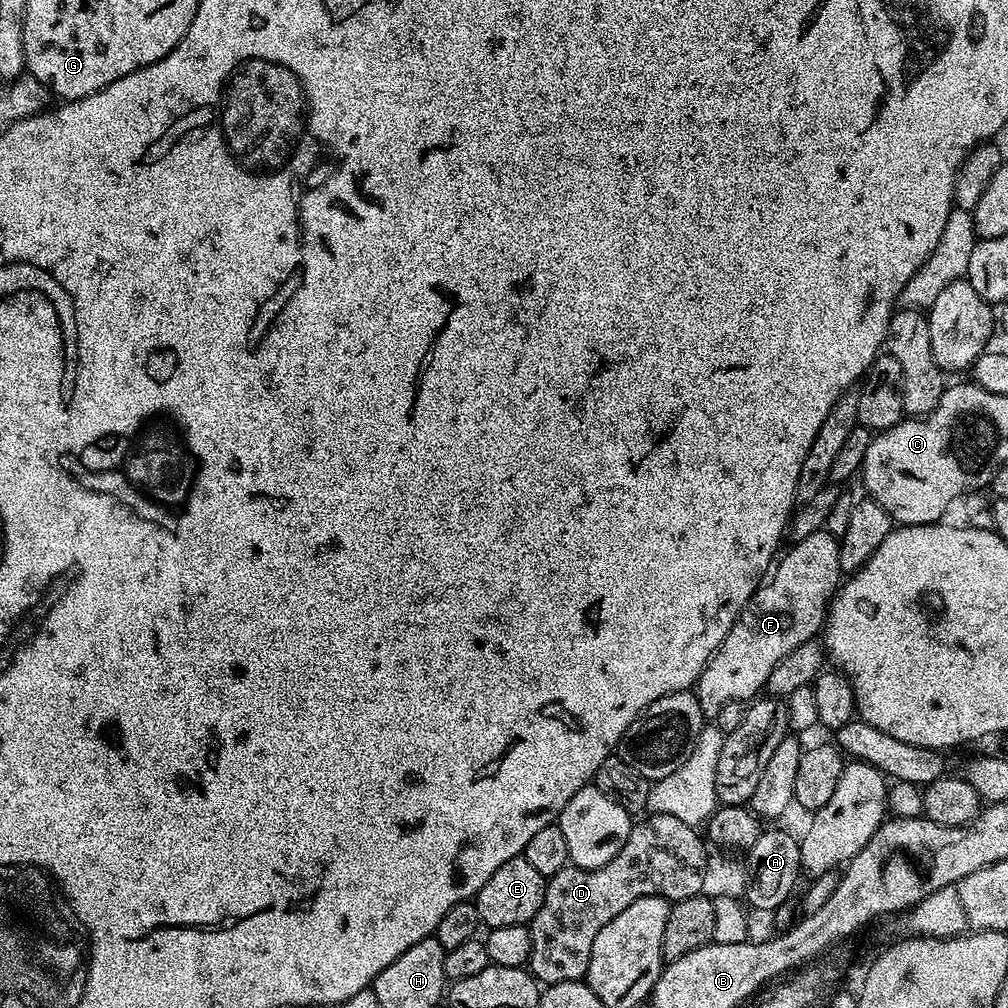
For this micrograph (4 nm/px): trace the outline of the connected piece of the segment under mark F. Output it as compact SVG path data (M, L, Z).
M821 530L814 534L806 534L806 538L795 541L791 546L793 548L788 553L785 551L779 557L766 582L761 583L756 593L748 599L734 626L730 626L730 634L726 634L726 638L718 646L716 653L708 659L708 665L696 681L694 691L700 700L705 717L716 717L718 710L722 710L726 702L735 700L748 702L759 697L765 691L774 666L778 666L778 662L782 662L782 658L786 658L790 650L798 650L802 642L815 640L821 635L828 615L828 606L832 602L832 597L836 595L836 589L842 583L838 562L840 541L826 530Z

